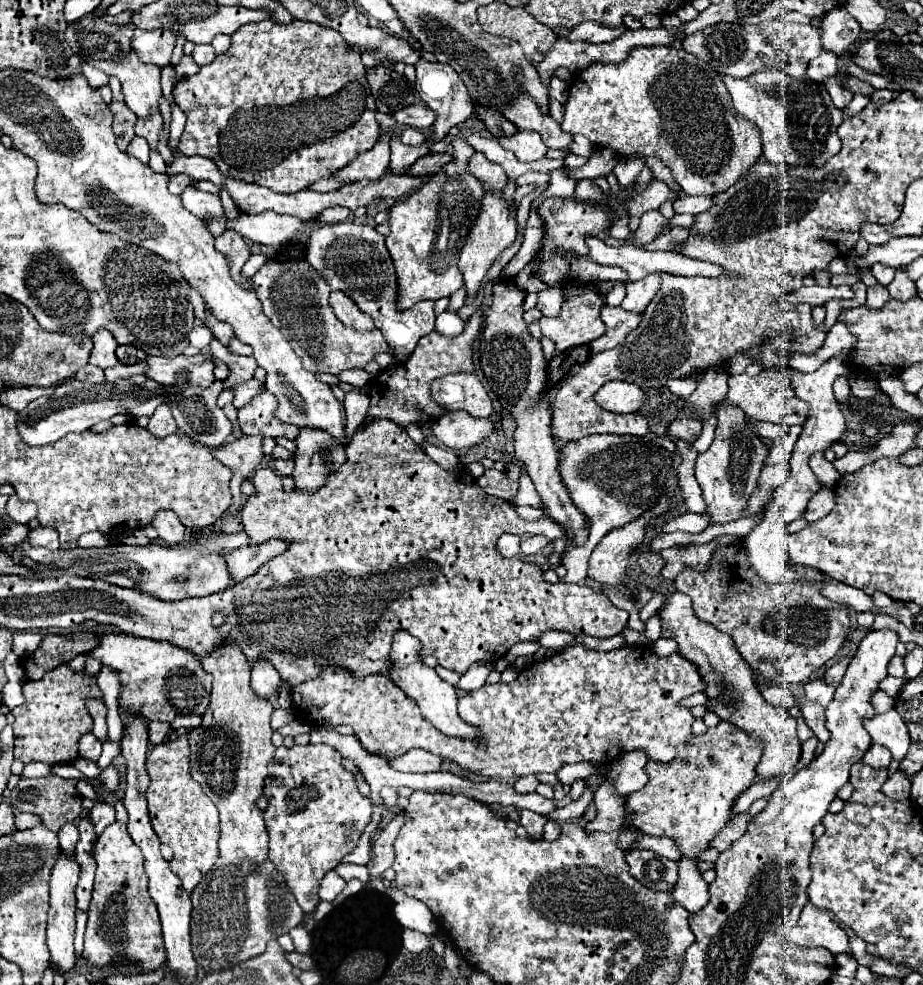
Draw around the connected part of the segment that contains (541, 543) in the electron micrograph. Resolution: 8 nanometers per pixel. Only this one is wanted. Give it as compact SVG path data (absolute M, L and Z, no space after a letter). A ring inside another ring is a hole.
M535 535L521 542L521 552L524 555L535 554L541 551L550 543L550 540L543 535Z

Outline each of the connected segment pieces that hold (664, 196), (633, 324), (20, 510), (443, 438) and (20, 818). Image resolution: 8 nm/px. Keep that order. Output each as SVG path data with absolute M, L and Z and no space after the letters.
M657 180L649 182L649 186L647 186L645 192L633 196L633 198L629 200L629 228L631 228L631 232L635 232L635 230L639 228L639 218L641 218L643 212L647 212L647 210L657 210L657 208L659 208L665 200L669 200L669 198L675 200L677 194L671 192L671 190L667 188L667 184L657 182Z
M605 306L601 310L601 320L605 322L607 332L589 344L589 356L595 356L603 350L611 350L623 344L627 334L639 326L641 316L635 312L627 312L621 306Z
M13 494L7 502L7 514L11 516L11 520L19 522L19 524L27 524L37 516L37 506L35 504L23 504L19 502L19 498Z
M451 412L441 416L431 426L441 444L453 450L469 450L481 444L493 430L493 418L473 418L467 412Z
M17 814L17 818L15 818L15 826L19 826L19 830L33 828L39 824L41 824L41 820L35 814Z

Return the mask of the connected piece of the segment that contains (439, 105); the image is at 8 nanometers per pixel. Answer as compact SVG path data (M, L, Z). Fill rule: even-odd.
M419 60L415 64L417 68L417 92L419 96L423 98L423 102L435 112L435 140L443 138L449 128L461 124L463 120L467 120L471 114L473 114L473 102L471 102L471 96L467 86L463 84L463 80L459 80L459 74L449 66L449 64L441 64L441 62L427 62L427 60ZM425 80L425 84L423 84ZM419 88L427 88L427 90L419 90Z

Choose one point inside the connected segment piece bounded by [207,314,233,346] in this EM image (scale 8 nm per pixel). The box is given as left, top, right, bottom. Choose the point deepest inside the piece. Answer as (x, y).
(222, 331)

